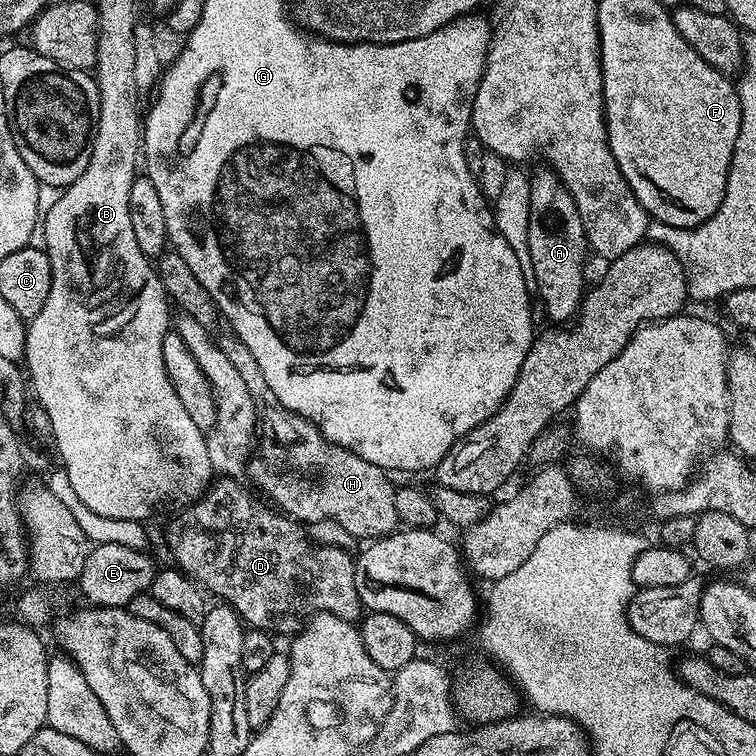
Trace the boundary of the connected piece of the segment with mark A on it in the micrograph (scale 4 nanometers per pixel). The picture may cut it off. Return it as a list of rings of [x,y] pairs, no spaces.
[[[540,166],[536,173],[531,173],[529,186],[530,234],[528,245],[530,246],[530,262],[534,266],[534,278],[536,279],[534,292],[538,297],[539,307],[541,304],[545,314],[552,319],[549,321],[553,325],[564,326],[579,313],[580,302],[586,295],[584,252],[589,251],[589,244],[574,198],[570,198],[566,186],[551,168]]]

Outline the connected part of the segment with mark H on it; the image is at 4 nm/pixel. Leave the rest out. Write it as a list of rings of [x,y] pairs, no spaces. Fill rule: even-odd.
[[[235,334],[219,337],[218,343],[222,354],[230,358],[230,363],[238,370],[242,382],[246,382],[246,390],[250,390],[250,398],[256,407],[256,423],[258,435],[254,441],[254,451],[246,464],[246,476],[249,476],[266,495],[267,499],[279,511],[292,519],[301,522],[315,522],[318,520],[333,520],[342,530],[346,530],[357,541],[371,542],[382,536],[389,536],[397,531],[400,519],[398,510],[394,510],[394,494],[396,488],[387,471],[374,462],[366,462],[366,458],[358,458],[350,450],[330,442],[316,426],[302,418],[297,412],[286,410],[278,398],[274,398],[274,390],[266,386],[266,378],[258,362],[254,362],[254,354],[246,350],[246,346]]]

